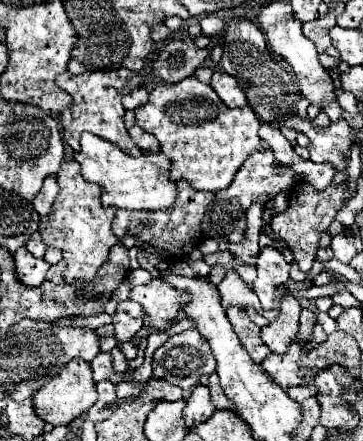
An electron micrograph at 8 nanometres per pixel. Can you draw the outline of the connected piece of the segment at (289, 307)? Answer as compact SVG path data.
M285 295L281 299L281 309L277 319L261 329L261 341L273 353L285 353L287 347L293 343L299 329L299 313L301 313L301 305L297 303L297 299Z

